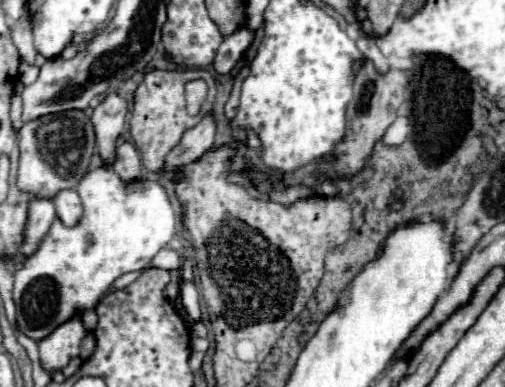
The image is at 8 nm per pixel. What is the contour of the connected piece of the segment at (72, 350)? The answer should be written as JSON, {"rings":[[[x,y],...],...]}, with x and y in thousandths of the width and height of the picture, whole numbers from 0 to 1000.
{"rings":[[[150,809],[127,840],[115,840],[95,871],[87,871],[87,881],[75,886],[83,948],[91,959],[107,959],[135,943],[135,933],[154,917],[154,897],[166,866],[170,850],[162,840],[158,809]]]}

